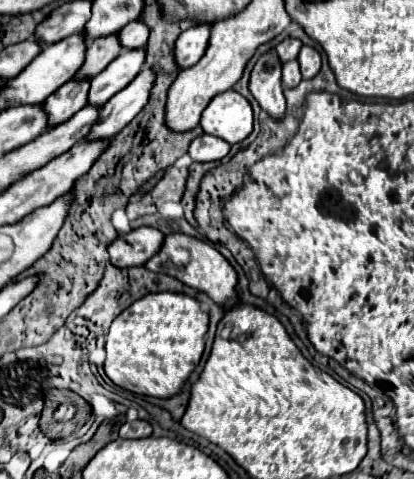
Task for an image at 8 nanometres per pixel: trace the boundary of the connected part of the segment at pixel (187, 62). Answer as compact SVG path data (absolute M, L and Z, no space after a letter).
M207 24L193 26L177 38L173 54L175 54L175 64L179 66L179 70L191 68L193 64L197 64L201 60L201 56L205 54L207 42L209 42L209 30L211 30L211 26L207 26Z

